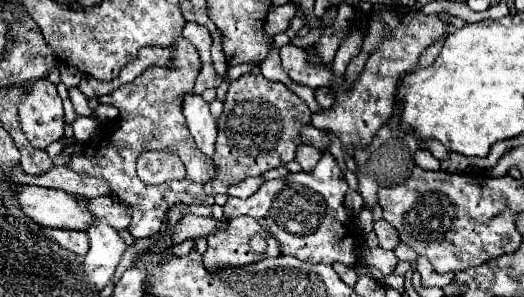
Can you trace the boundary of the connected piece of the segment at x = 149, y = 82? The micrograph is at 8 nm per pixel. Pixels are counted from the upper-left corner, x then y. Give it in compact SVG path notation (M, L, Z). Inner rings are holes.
M177 37L173 41L173 45L171 45L171 55L173 55L171 57L171 67L153 65L153 67L145 69L139 77L135 77L131 83L125 83L119 89L115 89L113 93L99 97L99 105L111 105L111 107L115 107L119 111L119 117L115 119L115 123L111 127L99 129L99 133L85 145L83 153L75 155L67 163L67 167L73 169L79 175L99 177L99 179L107 181L109 187L111 187L111 195L129 205L129 211L131 211L133 219L131 219L131 225L127 229L129 229L129 233L133 237L151 237L151 235L155 235L161 229L161 223L163 223L163 217L165 217L167 210L173 205L193 205L193 203L199 203L199 205L212 206L215 202L213 196L205 195L205 191L203 191L203 183L211 181L215 177L215 165L213 165L213 161L209 157L201 155L199 147L195 145L195 141L193 141L193 137L191 137L191 133L187 129L183 107L181 107L183 97L187 93L193 93L193 85L195 85L197 75L201 71L199 51L193 47L193 43L189 39ZM143 151L173 151L173 153L177 153L177 157L183 161L183 165L187 169L186 175L189 176L180 181L169 181L159 185L145 185L137 177L137 173L135 173L137 157Z

